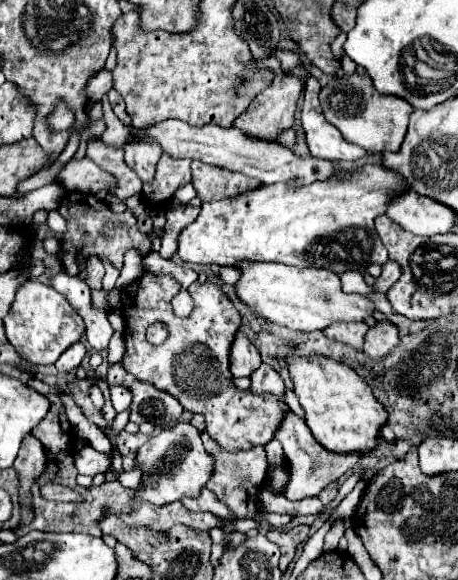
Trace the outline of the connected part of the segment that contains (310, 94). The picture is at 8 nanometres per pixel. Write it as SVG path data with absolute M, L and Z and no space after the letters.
M309 77L305 81L305 99L301 107L301 127L305 131L305 143L313 157L329 159L335 163L341 161L357 161L367 151L363 151L359 145L351 145L343 139L339 131L327 119L323 117L321 103L319 103L319 91L321 85L317 79Z

